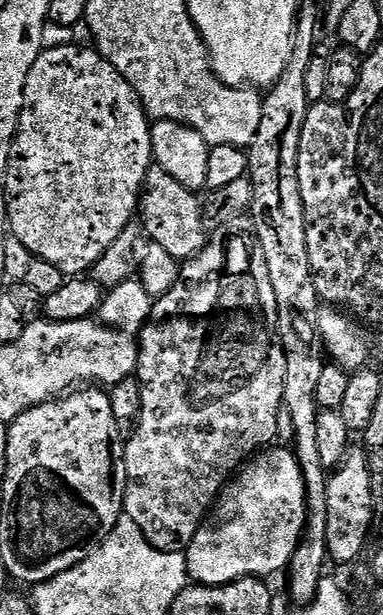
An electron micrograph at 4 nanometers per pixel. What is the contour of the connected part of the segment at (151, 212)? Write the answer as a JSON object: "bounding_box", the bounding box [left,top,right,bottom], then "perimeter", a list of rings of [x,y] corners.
{"bounding_box":[137,163,209,259],"perimeter":[[[154,163],[149,167],[143,180],[143,190],[139,192],[137,217],[150,244],[165,247],[169,255],[180,259],[193,258],[208,245],[209,225],[204,220],[200,198],[195,197],[198,196],[192,190],[181,187],[181,183],[177,183],[177,179],[169,175],[169,171]]]}

